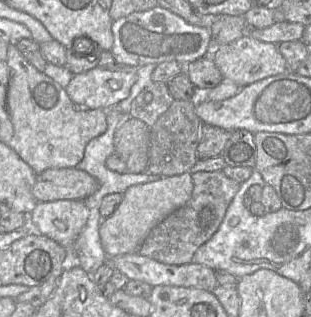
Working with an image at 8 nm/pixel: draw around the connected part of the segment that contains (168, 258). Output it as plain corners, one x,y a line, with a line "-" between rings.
223,171
196,172
192,174
192,180
191,198
150,231
139,254
168,265
188,264
196,250
218,230
241,184
227,177

